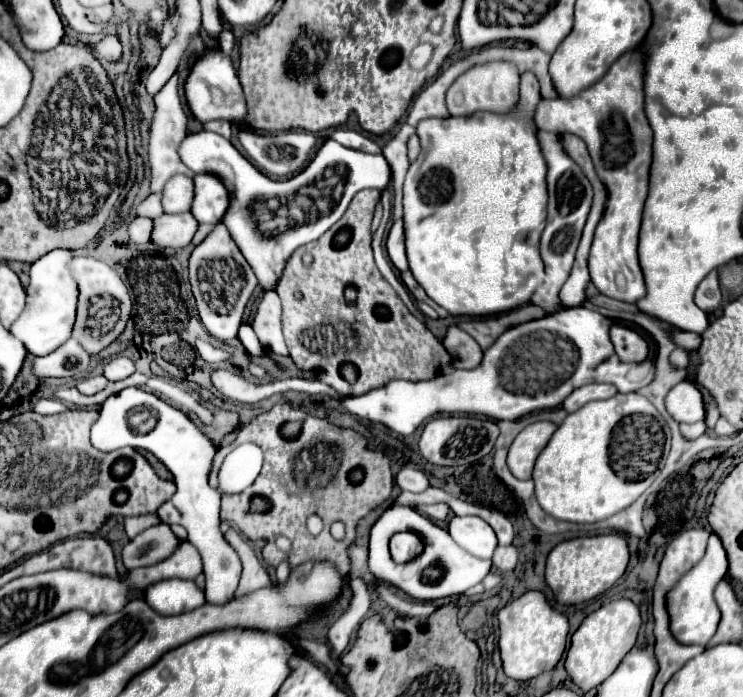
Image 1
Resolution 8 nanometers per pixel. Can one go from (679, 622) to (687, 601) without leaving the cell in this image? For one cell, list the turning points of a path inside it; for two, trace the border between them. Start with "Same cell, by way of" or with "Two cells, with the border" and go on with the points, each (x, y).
Same cell, by way of (691, 613)

